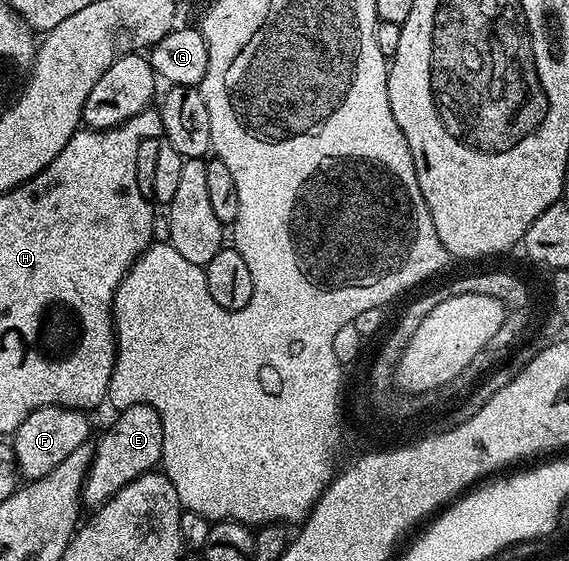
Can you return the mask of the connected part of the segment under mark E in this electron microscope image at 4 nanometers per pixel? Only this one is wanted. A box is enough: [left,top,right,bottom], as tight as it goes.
[84,405,162,507]

